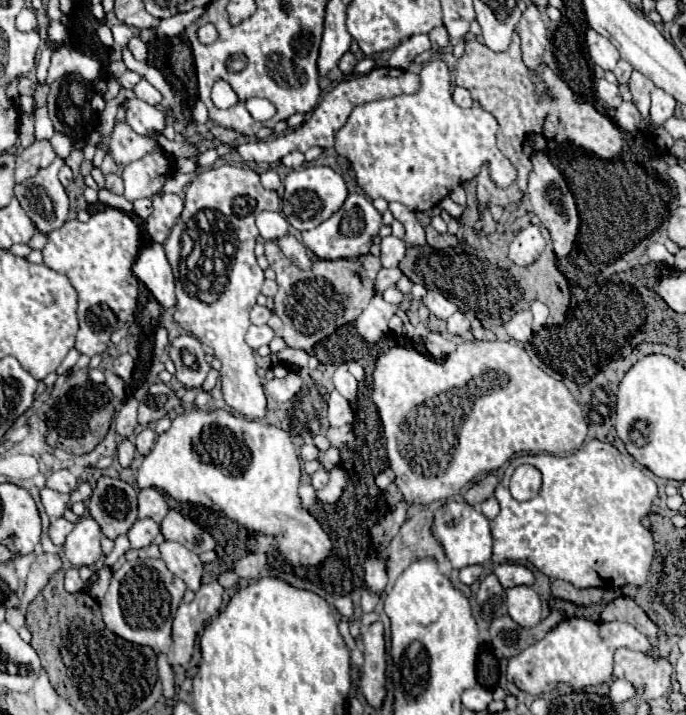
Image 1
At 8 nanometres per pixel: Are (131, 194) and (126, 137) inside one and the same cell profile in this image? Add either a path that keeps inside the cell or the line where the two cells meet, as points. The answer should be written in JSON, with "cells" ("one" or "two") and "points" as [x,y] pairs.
{"cells":"two","points":[[121,168],[129,165],[129,163],[133,163],[133,161],[142,159],[146,154],[162,150]]}

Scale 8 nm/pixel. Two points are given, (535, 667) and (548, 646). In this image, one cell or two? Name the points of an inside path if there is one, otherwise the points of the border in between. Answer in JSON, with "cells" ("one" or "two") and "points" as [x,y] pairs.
{"cells":"one","points":[[545,657]]}

